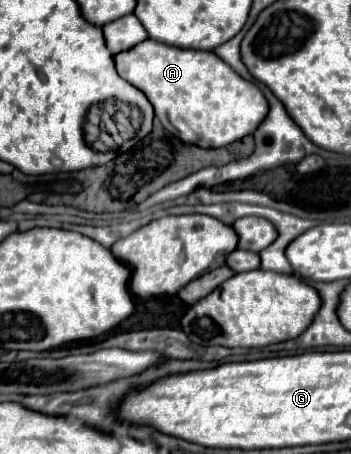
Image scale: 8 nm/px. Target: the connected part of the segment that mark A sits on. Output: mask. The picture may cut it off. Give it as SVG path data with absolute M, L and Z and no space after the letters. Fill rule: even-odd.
M149 38L117 54L115 68L121 78L147 96L165 130L199 148L229 146L253 134L269 110L263 92L235 74L215 52L171 48Z

